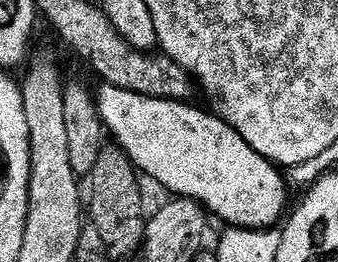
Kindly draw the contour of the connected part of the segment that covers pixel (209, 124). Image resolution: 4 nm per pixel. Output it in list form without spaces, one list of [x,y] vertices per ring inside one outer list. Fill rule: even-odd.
[[[102,86],[96,92],[96,99],[105,131],[109,135],[111,132],[123,151],[129,153],[136,169],[146,168],[147,174],[154,176],[155,182],[163,184],[170,194],[177,194],[184,200],[198,201],[211,217],[219,216],[223,225],[235,228],[268,230],[283,219],[288,200],[288,184],[283,173],[263,156],[256,154],[256,150],[252,150],[252,146],[248,146],[248,142],[244,142],[236,130],[228,128],[213,111],[194,112],[193,103],[190,102],[164,102],[160,98],[135,96],[128,90],[109,86]]]

